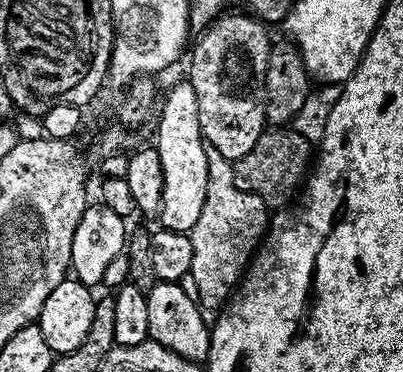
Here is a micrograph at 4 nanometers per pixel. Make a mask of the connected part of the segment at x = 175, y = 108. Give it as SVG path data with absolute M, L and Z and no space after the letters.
M181 79L181 81L169 91L168 98L166 98L165 101L163 98L162 104L158 109L158 117L159 113L160 122L156 125L156 142L154 142L154 148L158 155L158 159L162 159L162 207L160 208L158 221L163 228L169 229L170 231L191 234L194 223L198 223L198 215L202 215L202 203L206 203L206 183L208 182L208 164L206 163L205 153L206 142L200 132L200 124L198 123L198 99L194 95L192 82L187 79Z

